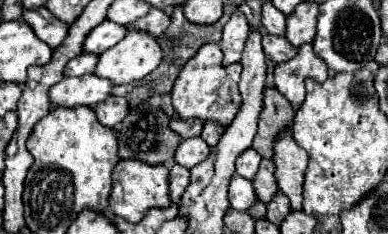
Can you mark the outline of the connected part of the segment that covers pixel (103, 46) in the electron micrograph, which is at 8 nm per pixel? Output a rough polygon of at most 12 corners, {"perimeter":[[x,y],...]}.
{"perimeter":[[103,20],[87,36],[85,52],[103,54],[127,34],[125,26]]}

